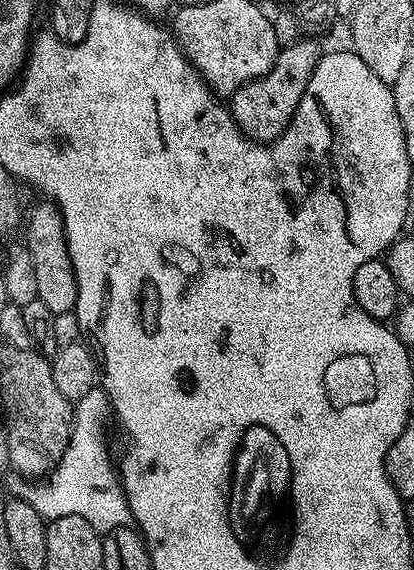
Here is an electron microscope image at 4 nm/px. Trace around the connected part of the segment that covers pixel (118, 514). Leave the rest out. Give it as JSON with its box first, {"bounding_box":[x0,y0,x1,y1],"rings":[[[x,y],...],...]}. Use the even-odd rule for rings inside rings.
{"bounding_box":[21,388,135,535],"rings":[[[96,388],[85,392],[74,403],[74,422],[71,426],[71,439],[67,445],[67,451],[61,456],[61,460],[55,465],[46,480],[36,481],[34,484],[27,484],[21,490],[21,497],[37,512],[44,520],[60,518],[61,516],[81,516],[89,520],[89,524],[100,535],[108,534],[116,526],[129,526],[134,523],[135,517],[127,503],[127,497],[123,491],[123,483],[119,480],[119,471],[114,461],[107,459],[107,446],[103,443],[103,417],[109,414],[109,399],[106,389]]]}

